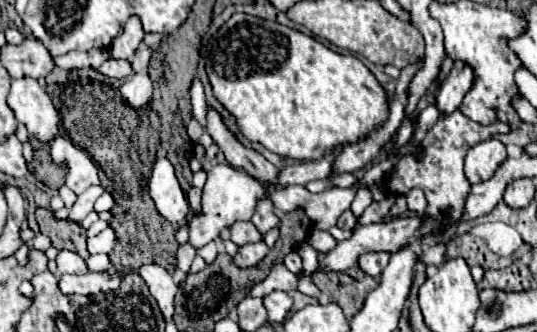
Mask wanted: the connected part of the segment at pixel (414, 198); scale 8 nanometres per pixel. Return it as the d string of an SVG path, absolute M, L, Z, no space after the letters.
M411 189L411 191L405 195L405 199L407 199L407 209L409 209L411 213L415 213L415 215L419 215L419 217L425 213L427 201L425 201L425 195L423 195L421 189Z

